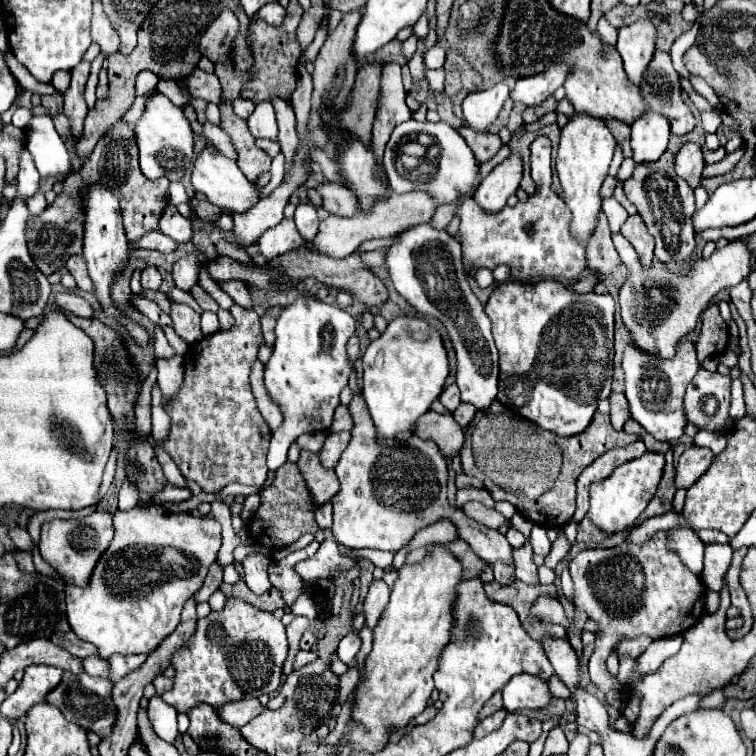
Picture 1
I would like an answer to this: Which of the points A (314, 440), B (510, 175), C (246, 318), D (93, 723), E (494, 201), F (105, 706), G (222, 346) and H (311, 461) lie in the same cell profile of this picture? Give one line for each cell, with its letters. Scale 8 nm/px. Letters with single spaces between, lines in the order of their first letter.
A
B E
C G
D F
H

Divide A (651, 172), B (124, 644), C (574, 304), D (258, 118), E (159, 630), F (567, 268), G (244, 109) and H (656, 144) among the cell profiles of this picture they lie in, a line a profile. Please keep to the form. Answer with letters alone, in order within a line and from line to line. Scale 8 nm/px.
A
B E
C
D
F
G
H

